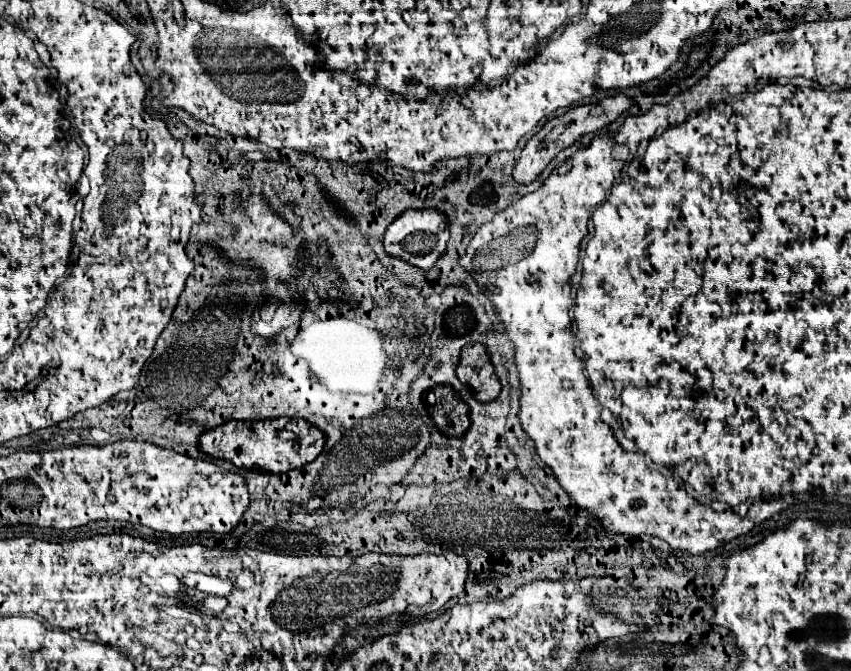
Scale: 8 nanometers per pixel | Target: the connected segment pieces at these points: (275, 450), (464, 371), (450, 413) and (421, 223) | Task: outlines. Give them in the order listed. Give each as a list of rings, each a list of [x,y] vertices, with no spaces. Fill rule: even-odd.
[[[277,417],[277,419],[257,419],[257,421],[227,421],[215,429],[201,433],[197,443],[199,449],[205,455],[211,455],[213,459],[229,461],[249,471],[287,473],[291,469],[299,469],[301,465],[313,461],[325,445],[325,435],[305,419]],[[285,427],[295,435],[291,441],[283,441],[277,437],[277,431]]]
[[[469,343],[461,349],[461,359],[457,365],[457,379],[473,389],[475,399],[481,403],[493,401],[499,391],[499,379],[493,373],[489,355],[481,343]]]
[[[437,385],[425,393],[423,399],[427,411],[439,429],[447,437],[461,437],[469,429],[469,409],[449,385]]]
[[[409,209],[403,211],[385,231],[383,235],[383,247],[385,253],[391,257],[399,257],[401,261],[419,267],[419,269],[431,269],[433,263],[443,255],[445,245],[449,239],[449,225],[445,217],[435,209]]]

